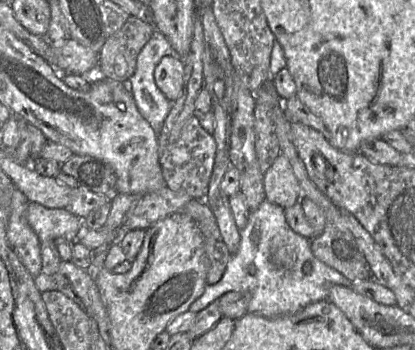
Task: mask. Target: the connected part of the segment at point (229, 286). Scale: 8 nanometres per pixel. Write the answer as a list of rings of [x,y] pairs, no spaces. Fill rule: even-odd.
[[[265,199],[257,209],[249,213],[246,226],[239,231],[241,237],[239,249],[231,256],[222,279],[216,284],[206,285],[202,296],[190,306],[191,312],[199,313],[228,292],[246,292],[250,295],[249,313],[275,318],[295,314],[311,303],[328,299],[329,289],[334,285],[351,288],[351,283],[340,272],[327,266],[313,255],[310,239],[297,234],[290,228],[283,207]],[[280,246],[286,246],[293,252],[295,262],[290,269],[280,269],[271,260],[273,251]]]

